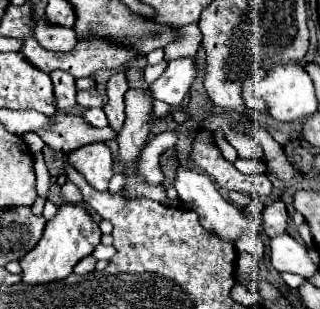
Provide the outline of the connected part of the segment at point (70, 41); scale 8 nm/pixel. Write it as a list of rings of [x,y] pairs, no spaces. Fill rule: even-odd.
[[[43,17],[35,19],[33,37],[37,43],[51,51],[71,51],[77,45],[77,33],[69,27],[53,27],[51,23],[45,23]]]

